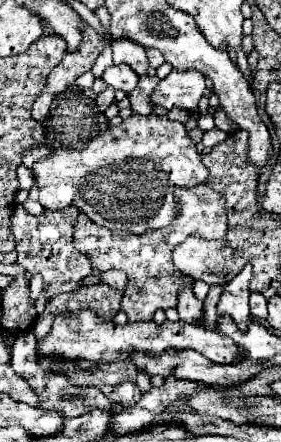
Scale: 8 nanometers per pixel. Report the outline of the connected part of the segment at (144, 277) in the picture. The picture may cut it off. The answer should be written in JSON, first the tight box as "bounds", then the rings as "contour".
{"bounds":[74,183,228,321],"contour":[[[206,183],[194,187],[194,191],[182,191],[180,207],[176,219],[162,229],[148,231],[144,235],[132,235],[124,231],[110,231],[106,227],[96,225],[88,219],[86,213],[78,215],[76,221],[76,237],[74,245],[78,251],[92,257],[92,265],[98,271],[108,269],[122,269],[128,275],[126,295],[122,299],[122,311],[128,315],[128,321],[150,321],[156,309],[176,307],[178,283],[172,279],[174,263],[172,263],[172,249],[180,245],[186,237],[206,237],[206,239],[222,239],[228,231],[226,225],[226,211],[224,211],[224,197],[222,193],[210,189]]]}

